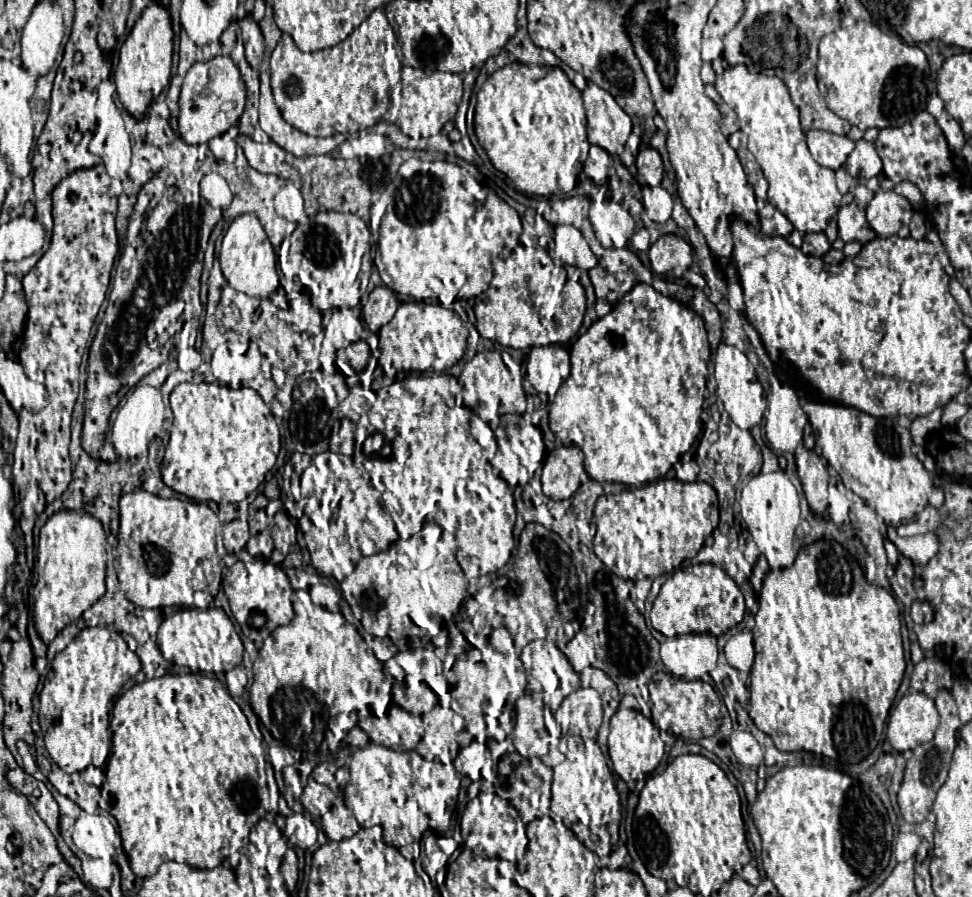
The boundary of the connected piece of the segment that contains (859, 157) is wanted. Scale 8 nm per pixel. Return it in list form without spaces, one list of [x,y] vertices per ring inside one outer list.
[[[860,139],[860,141],[856,141],[856,147],[846,161],[846,171],[848,171],[848,175],[852,175],[858,181],[876,177],[882,173],[880,155],[874,151],[874,147],[870,143]]]

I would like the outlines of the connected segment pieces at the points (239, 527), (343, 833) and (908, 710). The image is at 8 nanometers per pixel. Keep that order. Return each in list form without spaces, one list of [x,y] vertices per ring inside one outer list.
[[[234,519],[230,523],[224,523],[224,547],[228,549],[228,553],[236,553],[244,549],[248,539],[250,539],[248,521]]]
[[[344,803],[332,805],[332,809],[326,815],[322,815],[320,825],[322,825],[322,831],[328,835],[330,841],[348,839],[360,829],[352,811]]]
[[[912,691],[902,695],[894,705],[888,721],[888,741],[896,751],[914,749],[920,743],[932,741],[938,727],[938,711],[934,701],[924,693]]]

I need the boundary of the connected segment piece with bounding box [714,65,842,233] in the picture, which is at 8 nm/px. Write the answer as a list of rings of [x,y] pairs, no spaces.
[[[744,65],[724,69],[714,85],[724,103],[738,115],[740,131],[748,135],[746,147],[768,181],[768,203],[784,213],[798,231],[824,231],[842,205],[842,193],[836,187],[834,171],[812,159],[798,121],[798,109],[792,105],[786,85],[778,77],[750,73]]]

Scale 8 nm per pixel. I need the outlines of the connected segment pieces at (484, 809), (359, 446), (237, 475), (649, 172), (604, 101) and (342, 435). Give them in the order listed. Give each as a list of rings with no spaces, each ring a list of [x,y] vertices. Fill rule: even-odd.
[[[482,791],[476,799],[472,799],[460,819],[464,845],[472,849],[472,853],[480,857],[498,857],[506,861],[518,861],[524,857],[528,847],[526,825],[518,817],[518,811],[504,799],[500,799],[494,791]]]
[[[445,373],[409,375],[376,393],[376,403],[368,411],[368,425],[358,425],[354,449],[354,463],[366,469],[370,483],[376,489],[388,491],[384,505],[396,523],[400,539],[412,537],[426,521],[434,521],[458,541],[456,559],[468,579],[498,571],[508,563],[516,547],[512,539],[512,525],[516,519],[512,489],[504,479],[494,475],[486,451],[476,439],[494,439],[494,433],[474,411],[464,407],[458,378]]]
[[[178,383],[170,393],[174,421],[162,459],[162,481],[180,495],[206,503],[240,503],[265,480],[280,451],[280,431],[270,407],[250,387],[232,389],[220,383]]]
[[[642,147],[640,153],[638,153],[638,157],[636,157],[636,167],[638,169],[640,169],[640,161],[642,161],[642,171],[644,171],[642,175],[644,177],[636,175],[636,179],[638,181],[644,179],[646,185],[658,185],[660,179],[662,179],[662,171],[664,171],[660,155],[654,149],[650,149],[650,147]]]
[[[592,83],[584,87],[582,101],[588,117],[588,141],[606,149],[610,155],[620,155],[632,133],[632,117],[604,89]]]
[[[342,419],[340,431],[334,435],[330,449],[336,451],[336,453],[342,453],[342,455],[352,455],[354,431],[356,431],[356,425],[352,421],[348,421],[348,419]]]

